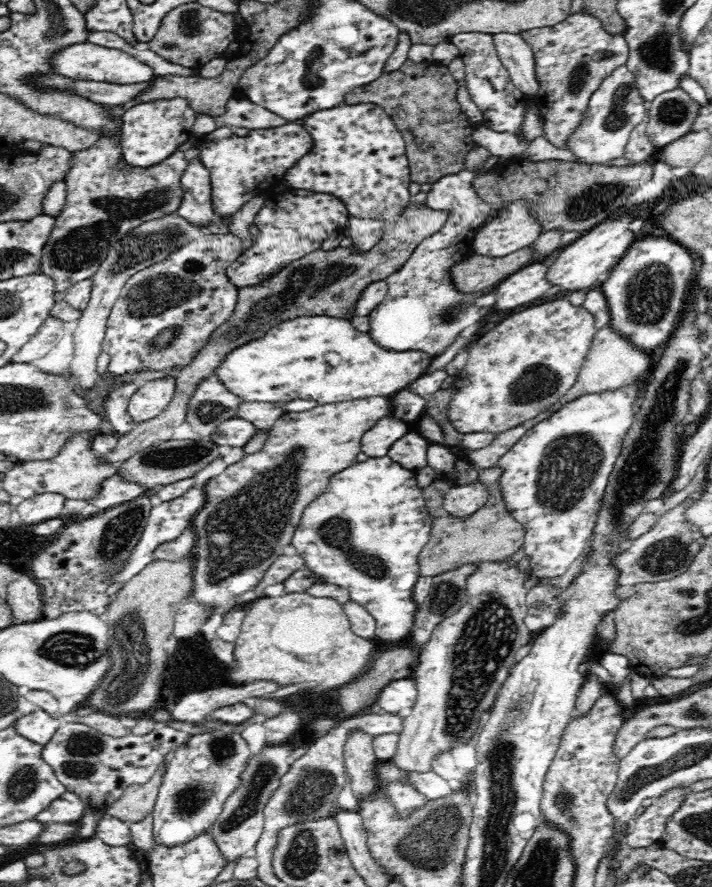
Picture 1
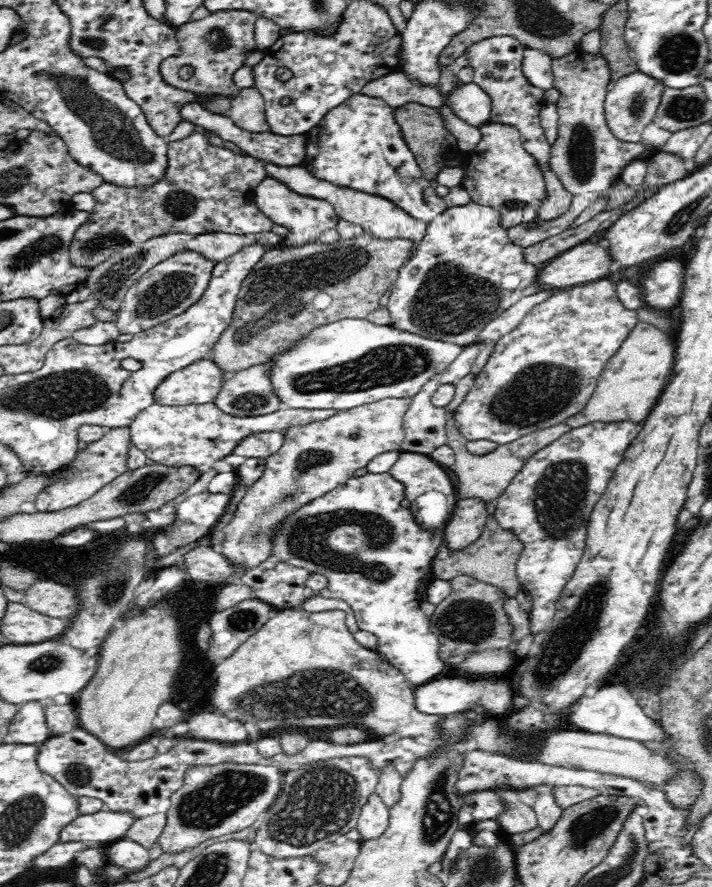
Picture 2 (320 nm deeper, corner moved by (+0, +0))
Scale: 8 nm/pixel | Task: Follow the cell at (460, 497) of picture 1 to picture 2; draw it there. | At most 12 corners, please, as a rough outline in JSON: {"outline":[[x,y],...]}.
{"outline":[[458,499],[444,529],[450,553],[483,533],[490,516],[482,499]]}

